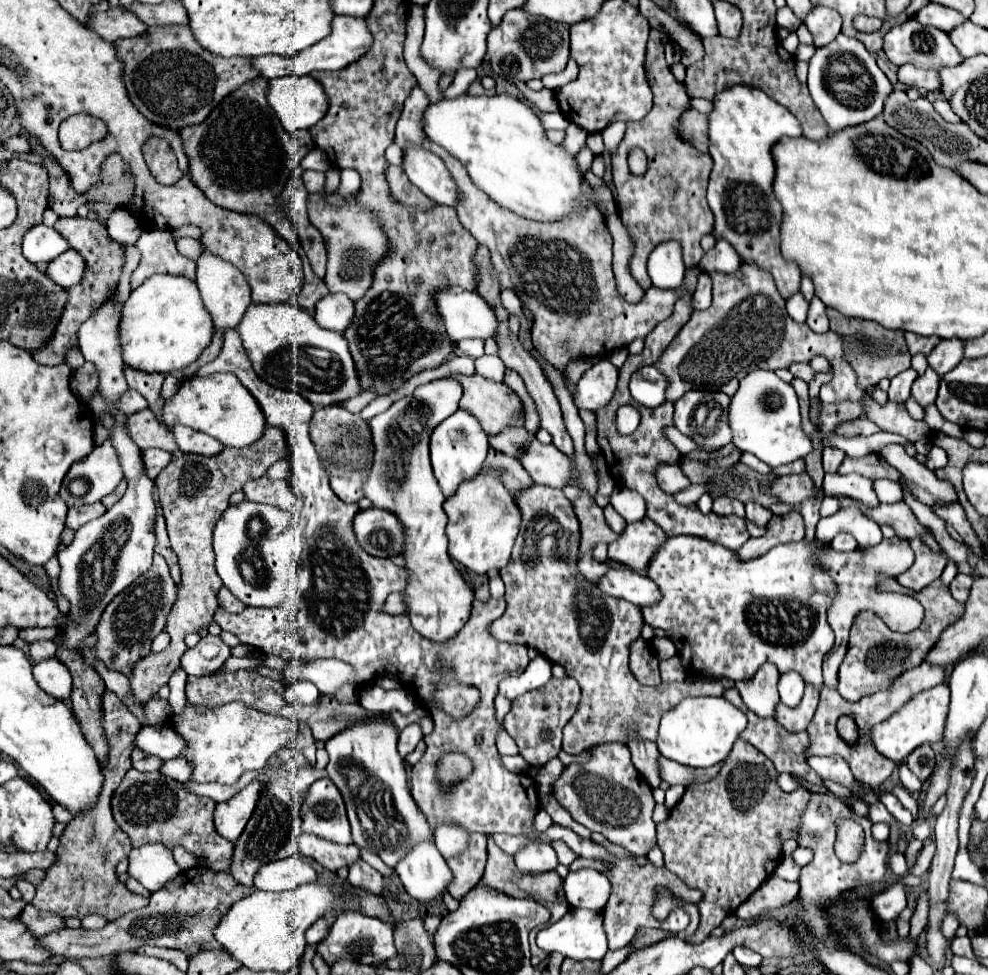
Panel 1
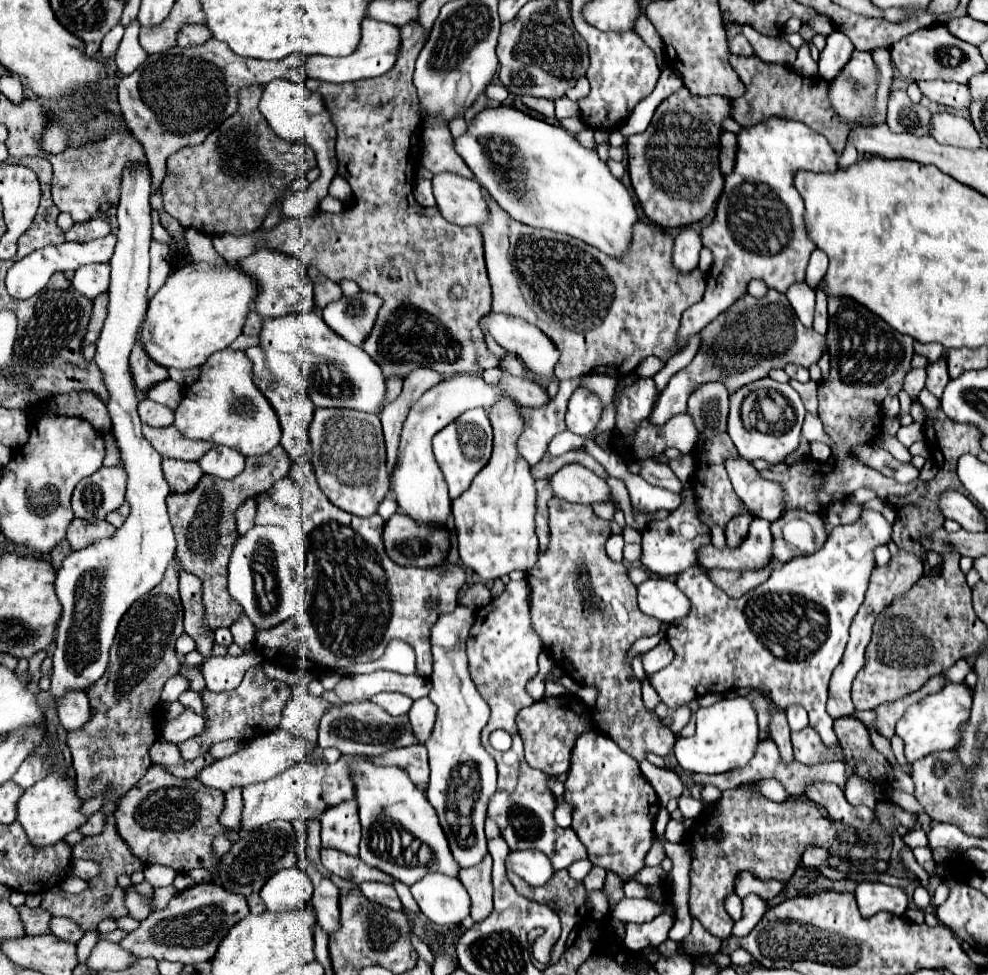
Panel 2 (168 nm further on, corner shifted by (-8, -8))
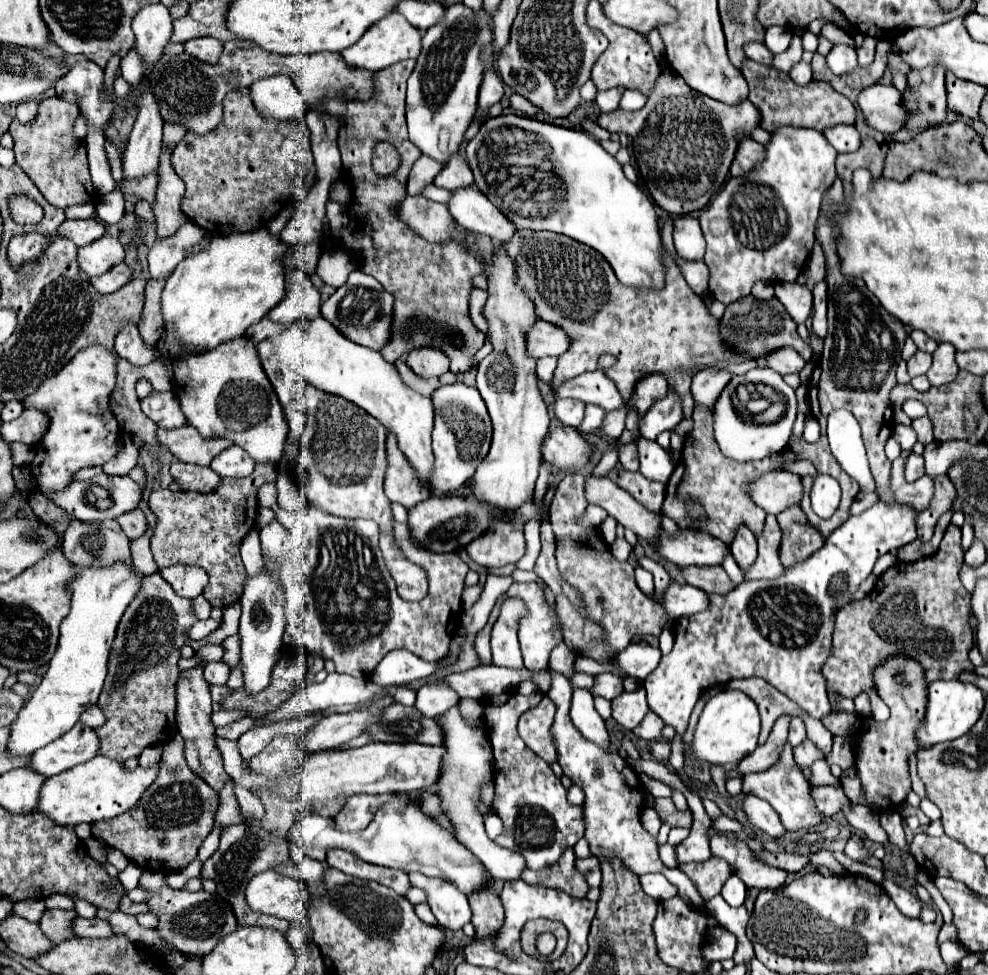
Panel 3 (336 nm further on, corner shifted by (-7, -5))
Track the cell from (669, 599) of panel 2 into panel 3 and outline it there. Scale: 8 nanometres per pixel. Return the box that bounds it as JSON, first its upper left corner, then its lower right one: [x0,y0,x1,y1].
[660,582,710,618]

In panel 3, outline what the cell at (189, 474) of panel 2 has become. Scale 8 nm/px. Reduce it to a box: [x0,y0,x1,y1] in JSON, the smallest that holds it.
[170,462,222,492]

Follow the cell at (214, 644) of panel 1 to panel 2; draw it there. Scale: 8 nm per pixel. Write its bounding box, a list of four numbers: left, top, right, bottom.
[201,651,263,691]

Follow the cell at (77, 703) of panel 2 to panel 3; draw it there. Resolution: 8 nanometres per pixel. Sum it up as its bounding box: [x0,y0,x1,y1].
[80,706,106,728]

